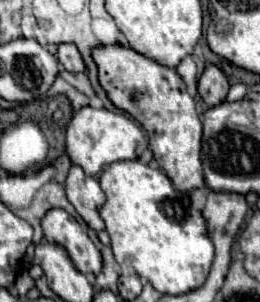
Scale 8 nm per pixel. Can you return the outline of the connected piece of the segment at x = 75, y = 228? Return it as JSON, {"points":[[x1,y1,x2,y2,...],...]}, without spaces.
{"points":[[53,208,49,210,41,220,45,240,59,244,75,268,83,274,99,274,101,272,101,252,95,248,87,232,81,228,81,224,69,216,65,210]]}

